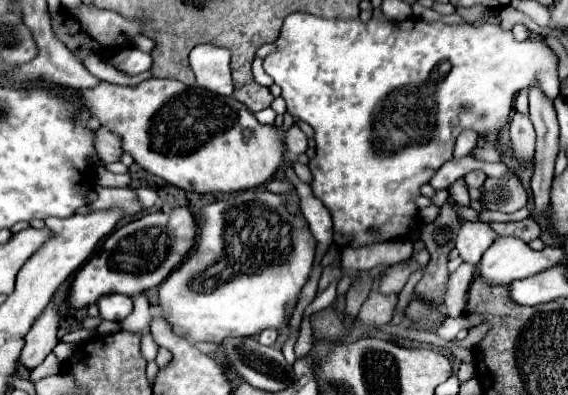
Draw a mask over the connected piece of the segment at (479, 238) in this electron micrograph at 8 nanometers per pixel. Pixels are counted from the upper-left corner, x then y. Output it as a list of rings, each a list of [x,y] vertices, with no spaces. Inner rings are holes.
[[[461,220],[459,228],[457,228],[455,248],[459,250],[459,256],[463,258],[463,262],[479,264],[483,252],[495,242],[495,238],[497,238],[497,234],[493,232],[493,228],[489,224]]]

